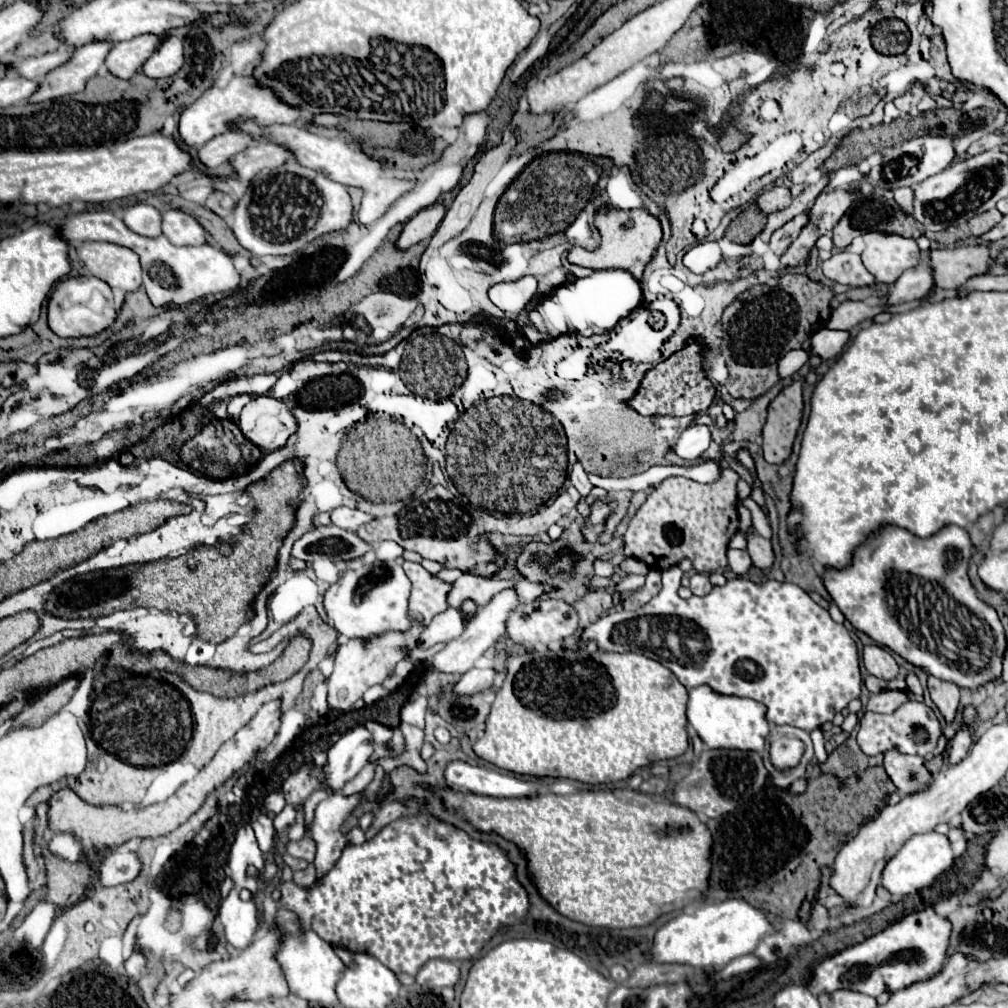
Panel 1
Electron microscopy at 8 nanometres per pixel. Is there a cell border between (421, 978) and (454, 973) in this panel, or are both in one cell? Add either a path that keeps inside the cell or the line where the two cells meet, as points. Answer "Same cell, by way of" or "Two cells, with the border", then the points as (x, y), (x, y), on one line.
Same cell, by way of (450, 975)

